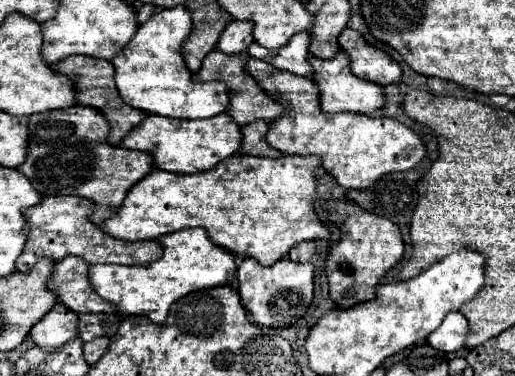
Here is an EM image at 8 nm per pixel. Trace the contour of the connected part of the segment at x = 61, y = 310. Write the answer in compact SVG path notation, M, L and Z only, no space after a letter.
M56 303L32 327L30 341L34 341L38 347L42 347L46 351L56 351L64 343L78 337L78 331L76 331L78 319L80 319L80 315L72 315L72 311L68 311L68 307L60 307L60 303Z

